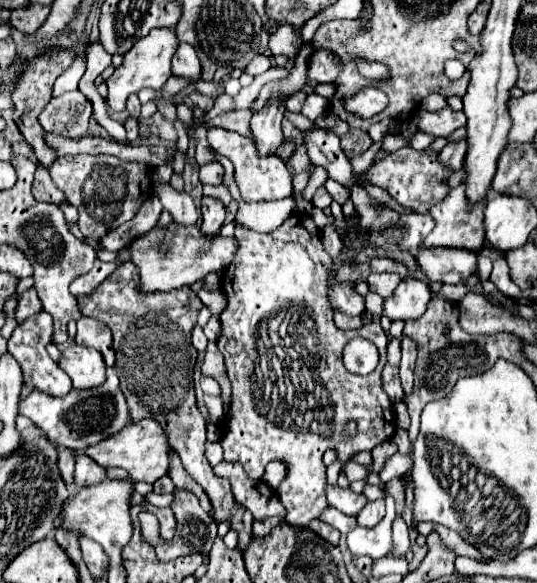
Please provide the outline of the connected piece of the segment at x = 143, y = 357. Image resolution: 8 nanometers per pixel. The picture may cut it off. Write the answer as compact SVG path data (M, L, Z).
M116 271L100 287L96 287L92 295L80 297L78 309L82 315L106 323L114 335L116 371L128 401L132 421L138 423L140 419L150 417L162 423L162 427L170 435L170 443L174 443L174 451L178 451L182 459L182 465L210 497L214 519L218 523L230 523L230 529L238 533L236 549L244 553L252 541L254 517L250 515L250 511L234 503L230 483L226 479L218 479L212 473L208 459L204 457L206 421L196 405L192 379L198 351L190 341L198 311L202 309L202 301L198 299L198 295L188 285L170 293L142 293L138 277L124 281L124 277L120 277L120 271Z

